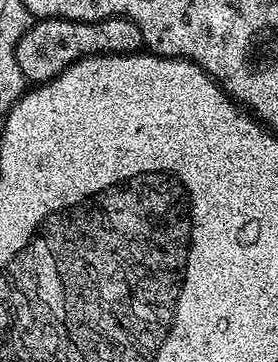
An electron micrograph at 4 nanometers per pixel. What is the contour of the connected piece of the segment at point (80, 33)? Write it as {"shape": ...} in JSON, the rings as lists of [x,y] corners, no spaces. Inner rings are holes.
{"shape":[[[43,17],[34,20],[29,30],[17,44],[19,71],[23,71],[26,82],[44,83],[55,79],[69,65],[84,57],[98,57],[104,53],[139,53],[145,40],[129,17],[108,17],[98,21],[72,21],[62,17]]]}

